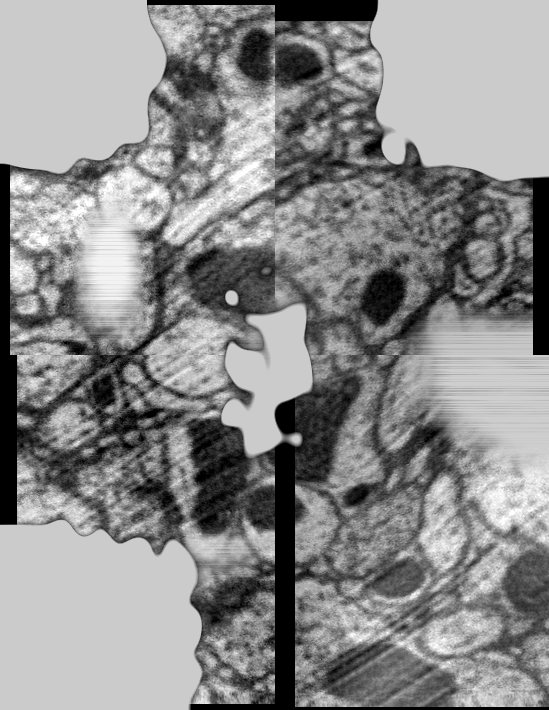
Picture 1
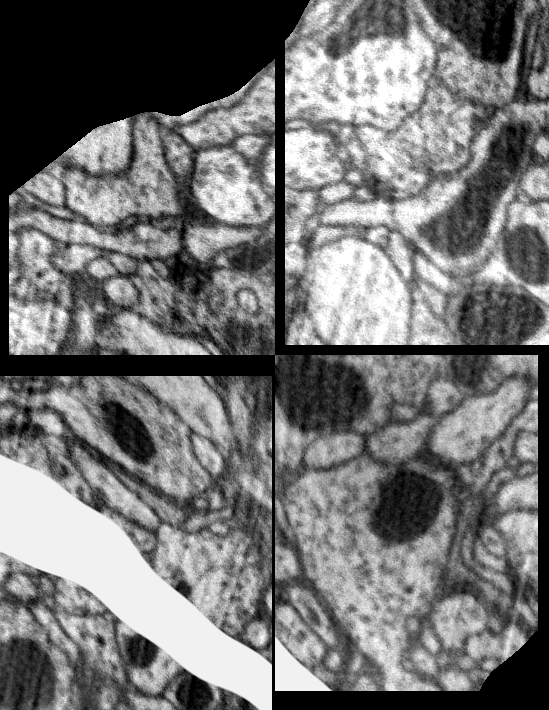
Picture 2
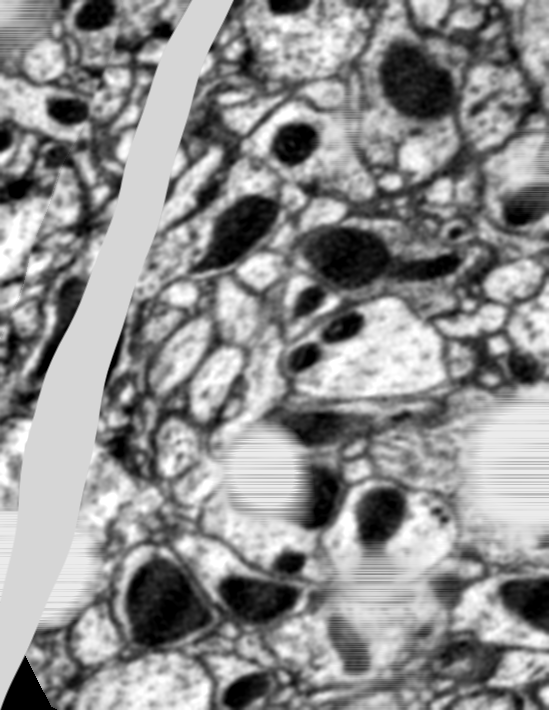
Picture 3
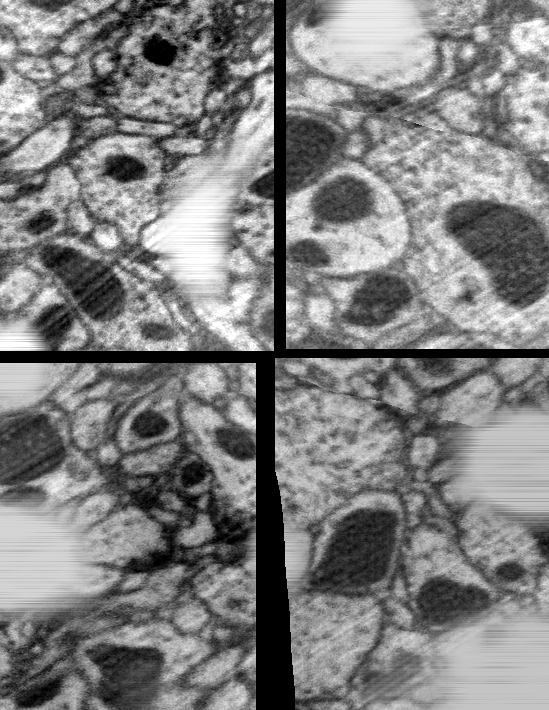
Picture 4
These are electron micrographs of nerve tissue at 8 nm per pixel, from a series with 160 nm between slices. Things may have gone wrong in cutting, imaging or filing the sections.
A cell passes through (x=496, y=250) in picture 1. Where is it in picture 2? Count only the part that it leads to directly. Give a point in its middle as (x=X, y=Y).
(x=457, y=616)

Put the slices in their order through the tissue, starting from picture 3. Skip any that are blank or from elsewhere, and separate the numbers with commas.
3, 4, 2, 1

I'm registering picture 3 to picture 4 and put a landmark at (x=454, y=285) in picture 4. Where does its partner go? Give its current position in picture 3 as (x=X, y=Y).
(x=516, y=540)

